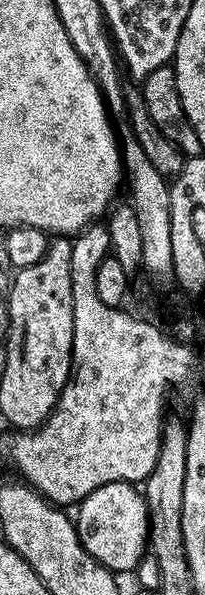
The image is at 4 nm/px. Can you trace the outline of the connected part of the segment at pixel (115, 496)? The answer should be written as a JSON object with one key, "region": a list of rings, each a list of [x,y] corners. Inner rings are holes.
{"region":[[[129,482],[104,484],[83,502],[77,503],[77,510],[78,535],[90,555],[111,572],[137,571],[138,561],[147,553],[150,532],[150,517],[143,491]]]}

